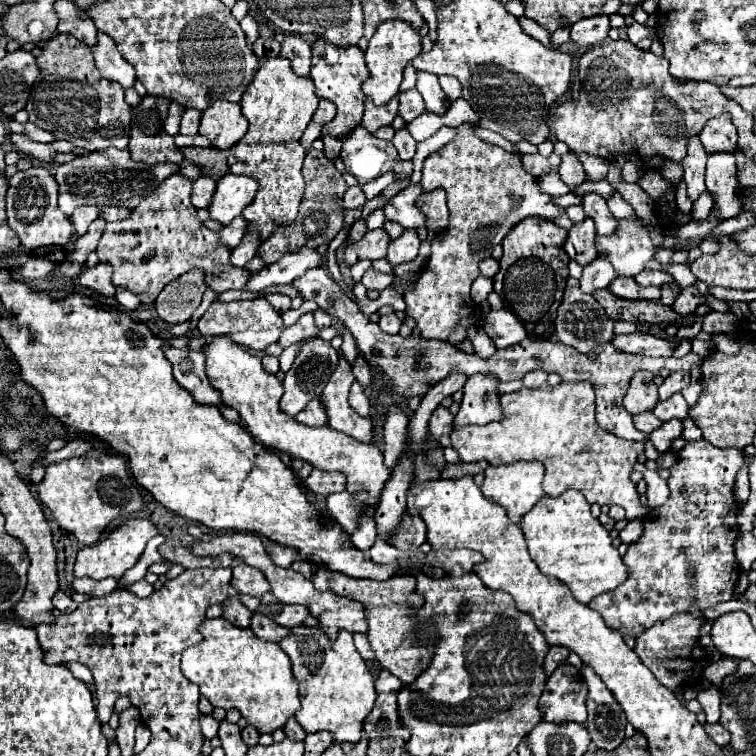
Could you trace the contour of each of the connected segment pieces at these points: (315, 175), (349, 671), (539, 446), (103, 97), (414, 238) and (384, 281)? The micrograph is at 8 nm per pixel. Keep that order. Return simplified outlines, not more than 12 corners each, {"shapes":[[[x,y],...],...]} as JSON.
{"shapes":[[[322,150],[306,152],[296,220],[258,246],[266,266],[342,230],[346,186]],[[298,626],[292,660],[306,732],[356,744],[374,676],[352,634]],[[590,382],[502,394],[450,434],[462,462],[538,460],[544,492],[644,518],[644,452],[596,422]],[[68,34],[42,46],[26,110],[56,140],[124,150],[132,108]],[[406,230],[388,246],[392,266],[412,262],[418,256],[420,238]],[[374,268],[366,270],[362,284],[378,292],[388,288],[394,274],[384,274]]]}

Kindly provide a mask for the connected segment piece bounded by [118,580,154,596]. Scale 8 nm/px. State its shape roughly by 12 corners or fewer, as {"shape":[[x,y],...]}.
{"shape":[[146,580],[124,584],[128,592],[136,596],[150,596],[154,592],[152,584]]}

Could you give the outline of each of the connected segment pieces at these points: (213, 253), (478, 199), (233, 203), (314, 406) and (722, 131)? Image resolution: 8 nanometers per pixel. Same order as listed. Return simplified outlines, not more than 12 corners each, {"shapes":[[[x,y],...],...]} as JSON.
{"shapes":[[[166,178],[96,254],[114,286],[152,304],[192,268],[244,288],[230,248],[196,218],[192,182]],[[474,126],[424,160],[450,222],[406,314],[456,344],[478,322],[478,262],[524,218],[560,206],[518,154]],[[254,178],[218,180],[210,218],[230,224],[254,200]],[[320,396],[296,416],[306,426],[326,426]],[[728,114],[712,118],[700,134],[708,154],[734,152],[736,128]]]}

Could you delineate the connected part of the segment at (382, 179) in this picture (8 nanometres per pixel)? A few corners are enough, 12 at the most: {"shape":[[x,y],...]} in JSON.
{"shape":[[394,174],[362,184],[366,200],[378,196],[392,182]]}

